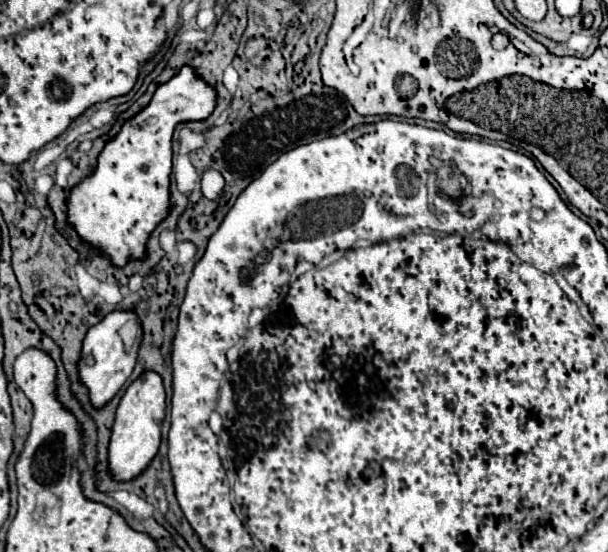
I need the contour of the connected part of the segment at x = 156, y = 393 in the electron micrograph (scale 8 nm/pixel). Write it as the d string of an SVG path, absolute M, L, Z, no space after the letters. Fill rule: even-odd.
M143 373L129 385L115 413L115 423L109 439L109 475L115 481L133 481L153 461L161 443L161 421L165 417L165 391L159 375Z

